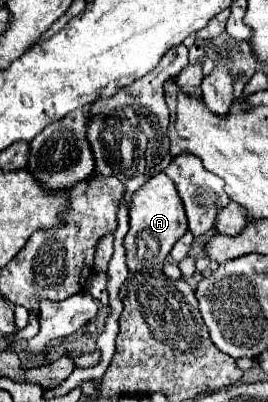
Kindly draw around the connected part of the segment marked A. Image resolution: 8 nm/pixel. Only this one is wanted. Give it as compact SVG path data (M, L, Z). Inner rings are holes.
M166 173L154 175L148 179L138 191L132 193L130 201L130 231L124 239L126 247L126 263L132 273L142 271L148 265L158 265L166 261L172 245L188 231L188 221L184 215L184 205L180 203L180 195Z

